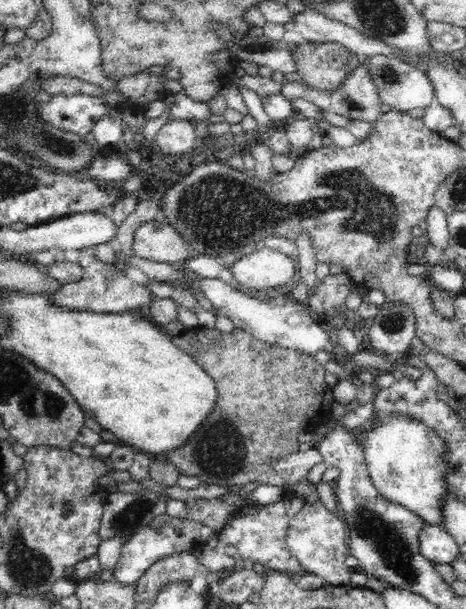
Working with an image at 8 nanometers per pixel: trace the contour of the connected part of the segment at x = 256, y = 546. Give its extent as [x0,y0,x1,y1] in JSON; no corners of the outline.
[218,491,307,576]

